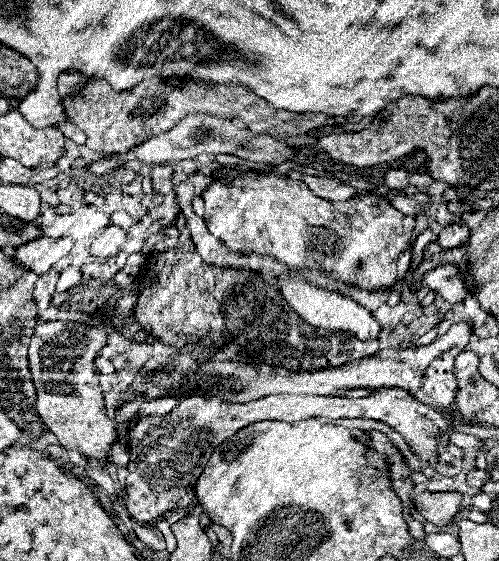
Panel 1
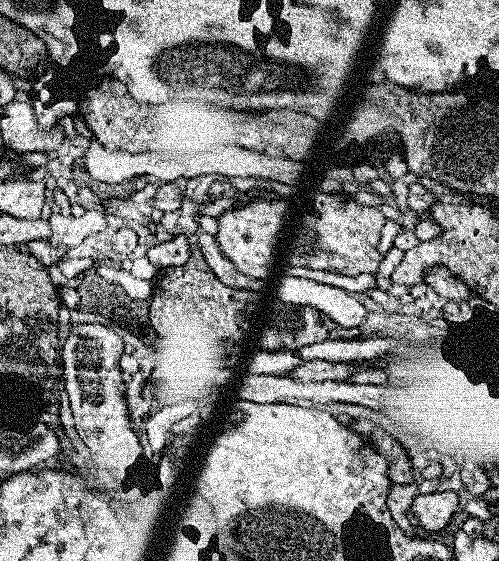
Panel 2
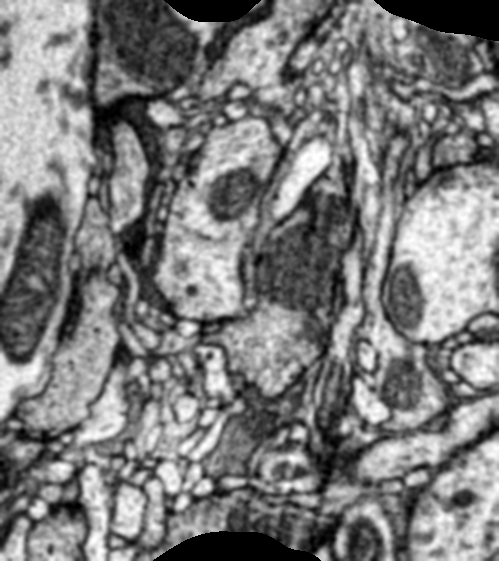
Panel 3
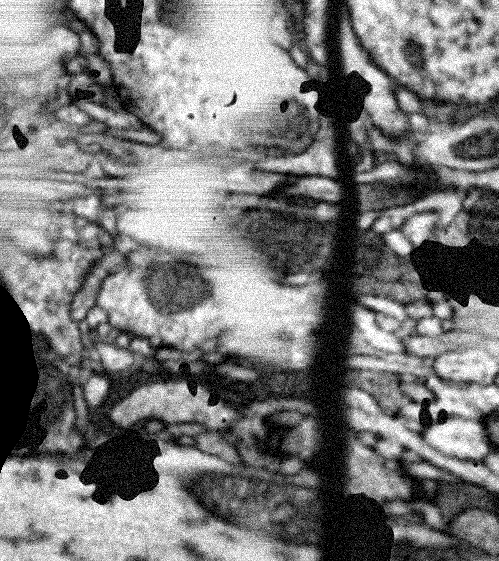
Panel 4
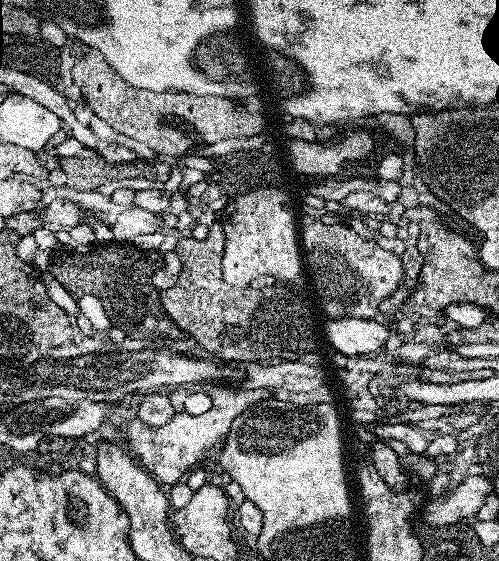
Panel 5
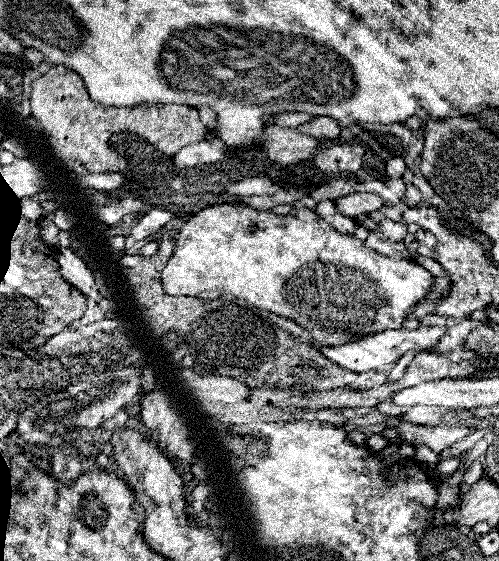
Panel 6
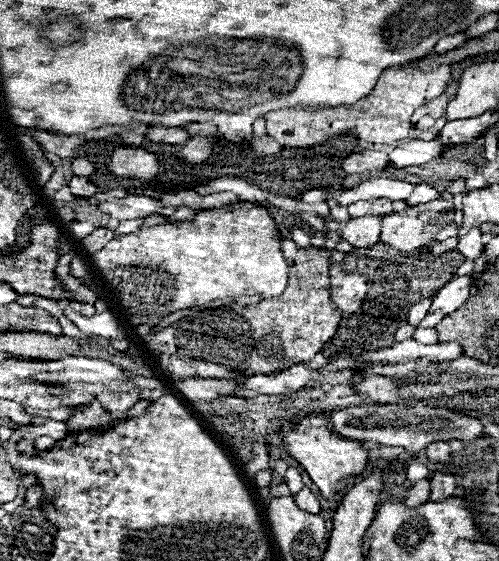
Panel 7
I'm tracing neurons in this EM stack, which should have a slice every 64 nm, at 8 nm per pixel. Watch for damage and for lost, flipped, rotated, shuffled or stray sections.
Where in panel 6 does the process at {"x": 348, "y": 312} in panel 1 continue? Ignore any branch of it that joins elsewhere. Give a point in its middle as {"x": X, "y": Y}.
{"x": 365, "y": 355}

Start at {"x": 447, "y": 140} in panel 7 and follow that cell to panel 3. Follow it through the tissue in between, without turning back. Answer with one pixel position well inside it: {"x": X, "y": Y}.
{"x": 61, "y": 472}

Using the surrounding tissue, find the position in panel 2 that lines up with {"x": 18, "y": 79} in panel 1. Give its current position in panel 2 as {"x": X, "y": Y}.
{"x": 34, "y": 65}

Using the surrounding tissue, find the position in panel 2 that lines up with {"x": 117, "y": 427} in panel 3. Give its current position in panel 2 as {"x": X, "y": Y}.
{"x": 99, "y": 174}

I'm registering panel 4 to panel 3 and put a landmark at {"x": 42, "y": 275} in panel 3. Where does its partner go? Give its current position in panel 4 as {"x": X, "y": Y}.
{"x": 279, "y": 504}

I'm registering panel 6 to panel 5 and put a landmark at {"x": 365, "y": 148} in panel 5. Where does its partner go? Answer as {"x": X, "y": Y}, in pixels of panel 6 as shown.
{"x": 380, "y": 150}

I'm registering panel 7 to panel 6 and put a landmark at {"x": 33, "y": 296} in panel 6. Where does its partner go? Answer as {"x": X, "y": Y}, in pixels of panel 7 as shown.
{"x": 488, "y": 320}

